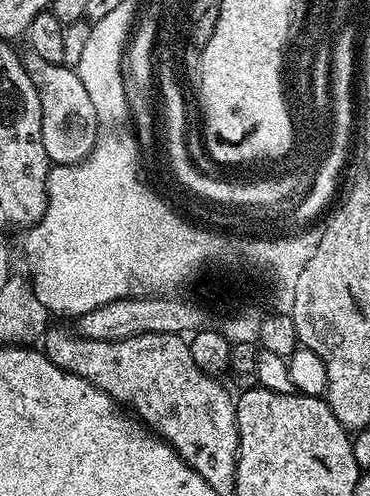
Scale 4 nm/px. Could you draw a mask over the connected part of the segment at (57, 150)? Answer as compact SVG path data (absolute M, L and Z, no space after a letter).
M42 62L41 135L48 160L55 165L75 165L91 153L99 135L99 121L94 104L76 70L64 64Z

